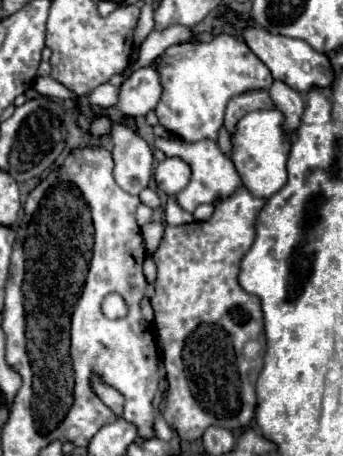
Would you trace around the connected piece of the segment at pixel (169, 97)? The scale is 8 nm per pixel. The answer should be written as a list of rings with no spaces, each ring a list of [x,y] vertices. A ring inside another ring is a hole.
[[[216,36],[212,42],[200,42],[200,44],[174,44],[170,46],[162,56],[156,58],[160,66],[160,78],[162,78],[162,98],[156,106],[156,116],[160,124],[174,136],[186,140],[186,142],[198,142],[198,140],[218,140],[218,130],[224,124],[224,110],[230,98],[250,92],[250,90],[268,90],[274,82],[268,66],[248,48],[248,44],[238,36]]]

